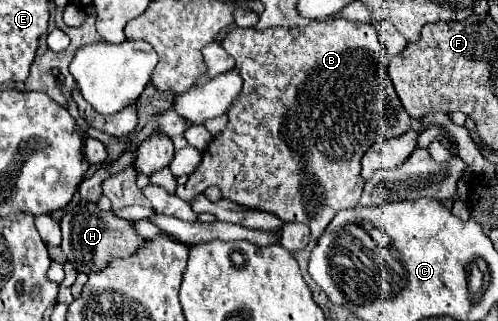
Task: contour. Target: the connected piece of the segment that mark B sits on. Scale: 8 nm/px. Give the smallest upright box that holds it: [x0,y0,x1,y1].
[176,19,412,241]

